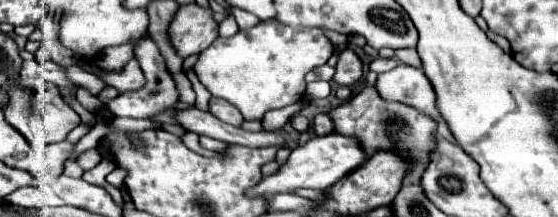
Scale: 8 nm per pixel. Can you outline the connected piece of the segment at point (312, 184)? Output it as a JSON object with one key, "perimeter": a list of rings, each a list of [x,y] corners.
{"perimeter":[[[326,134],[326,136],[312,136],[304,146],[298,146],[292,150],[288,162],[280,166],[278,174],[262,178],[258,186],[248,190],[248,196],[266,196],[266,194],[278,194],[278,192],[294,192],[298,188],[330,188],[340,178],[362,166],[370,156],[360,146],[358,138],[342,136],[342,134]]]}

